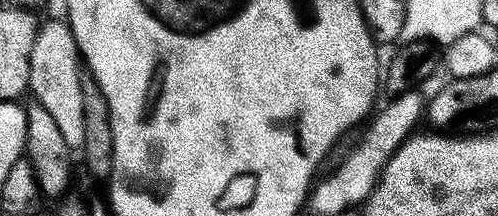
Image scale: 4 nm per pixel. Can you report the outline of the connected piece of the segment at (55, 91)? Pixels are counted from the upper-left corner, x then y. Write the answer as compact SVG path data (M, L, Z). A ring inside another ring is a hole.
M68 21L40 23L35 44L31 48L31 72L29 90L34 94L35 102L47 110L55 120L60 135L70 148L80 148L83 144L85 113L83 112L83 92L81 76L83 62L79 57L77 41Z

